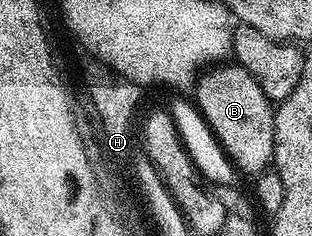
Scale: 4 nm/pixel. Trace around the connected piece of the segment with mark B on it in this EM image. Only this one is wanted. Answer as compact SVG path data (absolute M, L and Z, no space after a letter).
M227 64L212 65L198 75L193 102L234 163L234 169L258 176L272 165L275 157L275 110L261 92L258 80L244 66L223 65Z

